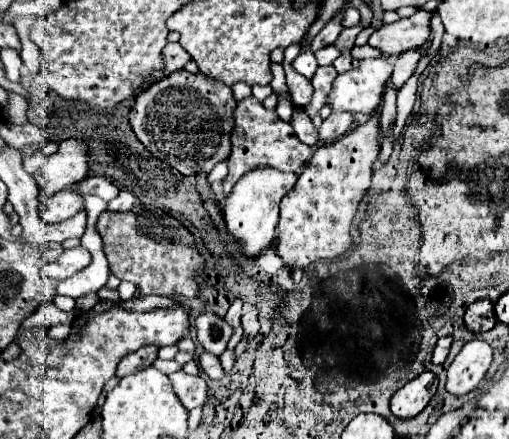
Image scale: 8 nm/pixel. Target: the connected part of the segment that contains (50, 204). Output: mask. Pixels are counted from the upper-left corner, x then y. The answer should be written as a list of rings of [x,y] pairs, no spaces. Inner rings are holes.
[[[61,190],[53,194],[53,198],[47,198],[41,202],[41,218],[49,224],[69,220],[75,216],[79,210],[83,210],[83,196],[73,192],[73,190]]]

